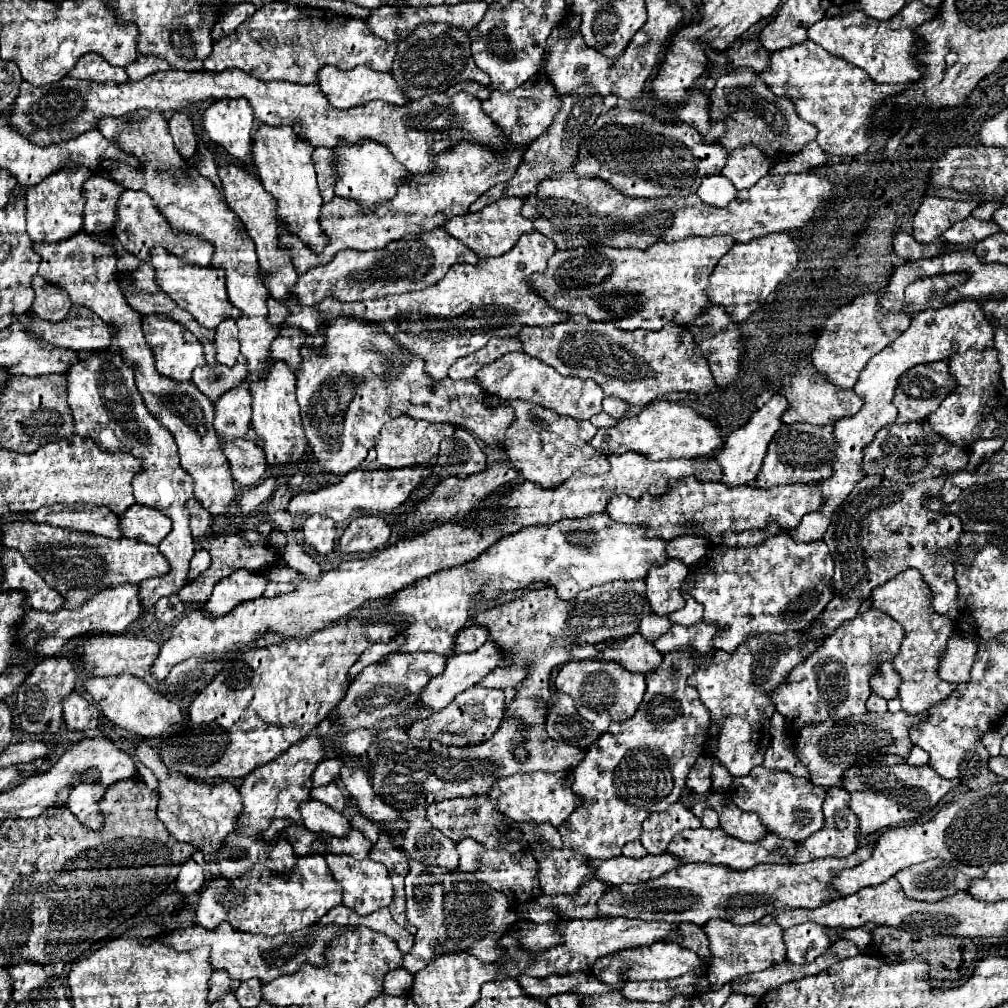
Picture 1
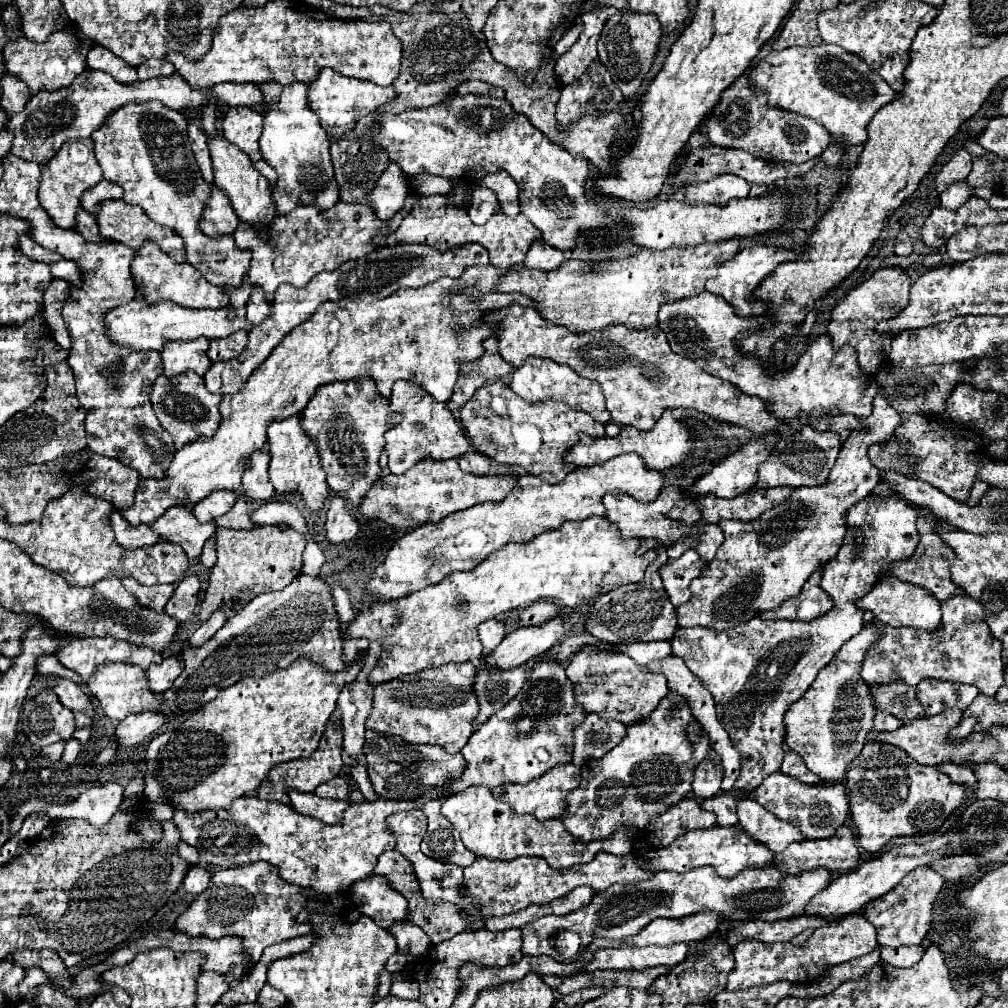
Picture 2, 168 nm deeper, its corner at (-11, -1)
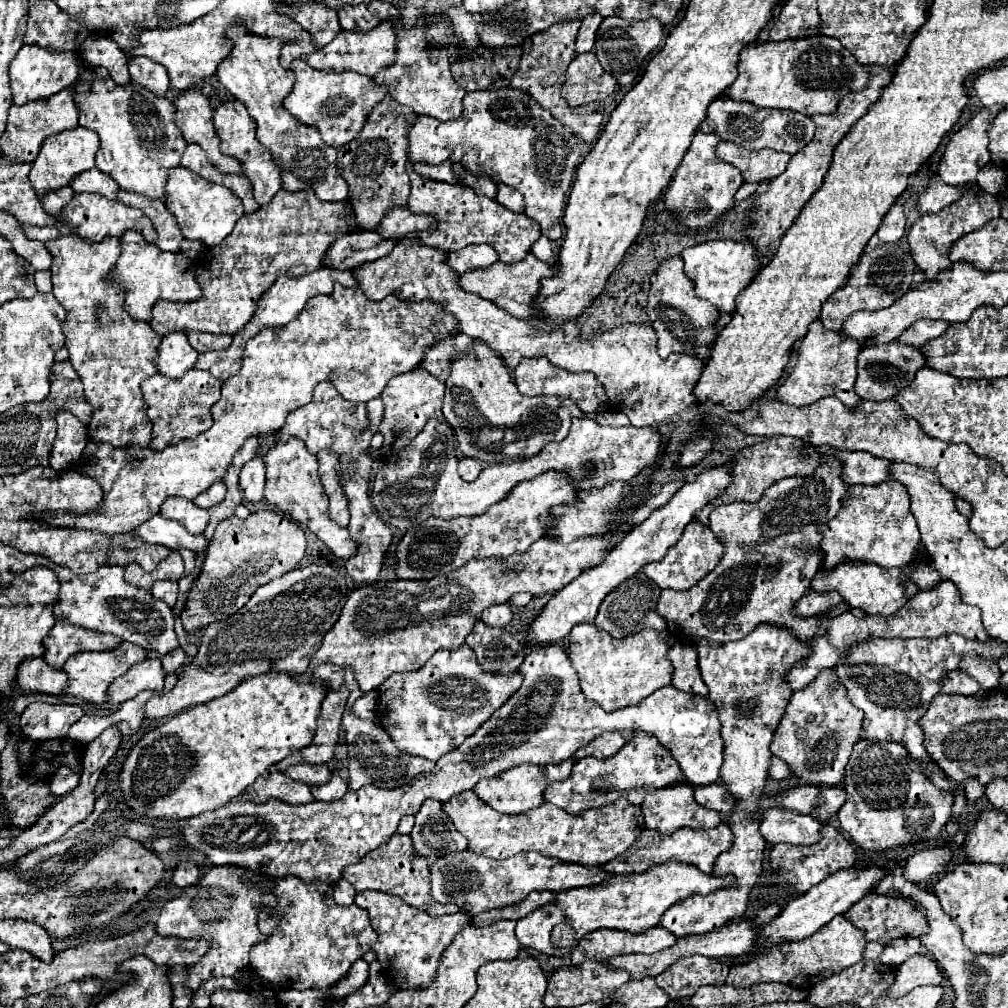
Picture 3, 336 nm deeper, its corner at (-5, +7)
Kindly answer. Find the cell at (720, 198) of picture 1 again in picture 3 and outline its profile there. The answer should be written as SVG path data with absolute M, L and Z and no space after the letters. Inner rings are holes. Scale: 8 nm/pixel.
M698 131L694 135L694 141L684 155L682 163L678 165L666 193L664 193L664 205L668 211L678 211L678 221L682 225L688 225L692 229L700 229L710 225L716 217L720 217L726 209L734 205L734 195L738 187L744 183L740 171L732 167L730 163L720 161L714 155L714 147L720 143L716 135L706 135Z

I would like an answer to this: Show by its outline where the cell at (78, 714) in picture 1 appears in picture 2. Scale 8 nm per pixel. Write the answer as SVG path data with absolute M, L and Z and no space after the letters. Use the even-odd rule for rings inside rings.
M60 679L50 689L56 693L56 697L60 699L60 703L64 707L68 707L72 711L84 711L90 717L94 717L94 705L90 703L90 697L76 683L66 681L66 679Z

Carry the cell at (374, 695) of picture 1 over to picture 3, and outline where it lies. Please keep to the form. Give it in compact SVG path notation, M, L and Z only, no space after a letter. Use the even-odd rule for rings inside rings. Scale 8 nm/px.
M462 645L458 651L438 651L428 659L420 669L408 671L408 673L394 673L390 675L380 687L378 687L378 711L376 719L384 727L384 731L392 737L394 745L408 753L408 755L420 755L430 761L440 759L442 755L454 751L462 741L476 731L490 715L520 687L522 675L486 675L478 667L474 659L474 651L470 647Z

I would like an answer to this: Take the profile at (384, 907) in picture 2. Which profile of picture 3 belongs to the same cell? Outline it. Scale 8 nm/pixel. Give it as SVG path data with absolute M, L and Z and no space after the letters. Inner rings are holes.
M382 891L356 893L356 905L370 913L372 927L378 933L378 941L372 949L376 951L378 961L386 971L390 983L394 983L398 989L430 985L434 981L442 951L448 947L454 935L458 935L458 931L462 931L462 927L470 923L470 917L462 913L430 917L422 909L414 909L406 905L402 899L386 895Z

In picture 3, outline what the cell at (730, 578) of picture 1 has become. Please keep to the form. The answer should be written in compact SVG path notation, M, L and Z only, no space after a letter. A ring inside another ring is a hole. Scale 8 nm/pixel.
M808 589L806 595L802 595L802 597L794 603L794 615L814 617L814 615L820 615L820 613L828 611L830 607L838 605L840 601L842 601L842 597L838 595L838 591L818 593L818 591L814 591L814 589Z

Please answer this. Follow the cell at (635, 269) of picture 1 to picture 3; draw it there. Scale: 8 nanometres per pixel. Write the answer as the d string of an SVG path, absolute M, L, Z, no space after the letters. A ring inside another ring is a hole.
M532 253L526 255L526 259L518 261L518 263L502 263L502 261L496 261L494 265L486 267L486 269L474 269L474 271L468 271L466 275L460 275L460 285L466 289L466 291L472 291L480 297L486 297L490 301L494 301L498 307L506 309L508 313L520 317L520 319L528 319L530 323L538 325L540 323L540 313L538 309L534 307L534 299L538 297L538 291L540 291L540 281L550 277L550 275L556 275L554 273L556 267L554 265L548 265L540 259L536 259Z

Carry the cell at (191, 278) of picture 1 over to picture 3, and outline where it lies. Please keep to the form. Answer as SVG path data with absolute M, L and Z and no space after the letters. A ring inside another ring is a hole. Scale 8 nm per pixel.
M126 231L120 237L122 241L122 255L112 271L112 277L128 291L124 309L136 321L148 321L150 311L158 299L166 301L198 301L202 297L202 289L196 281L195 264L190 259L180 259L176 253L160 251L154 243L148 243L138 231Z

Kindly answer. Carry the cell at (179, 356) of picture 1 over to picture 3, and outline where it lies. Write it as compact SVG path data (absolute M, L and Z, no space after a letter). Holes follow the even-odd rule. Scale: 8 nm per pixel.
M176 331L176 333L164 335L158 349L160 353L158 353L156 367L162 375L170 379L180 379L186 373L186 369L194 367L198 359L198 351L192 349L186 333Z

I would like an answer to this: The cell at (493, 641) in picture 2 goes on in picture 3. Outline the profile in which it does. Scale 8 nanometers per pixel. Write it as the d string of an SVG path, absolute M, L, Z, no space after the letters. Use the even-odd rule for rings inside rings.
M504 603L504 605L494 605L494 607L488 607L486 611L482 611L480 619L482 619L488 627L504 627L504 625L512 619L510 605L508 605L508 603Z

